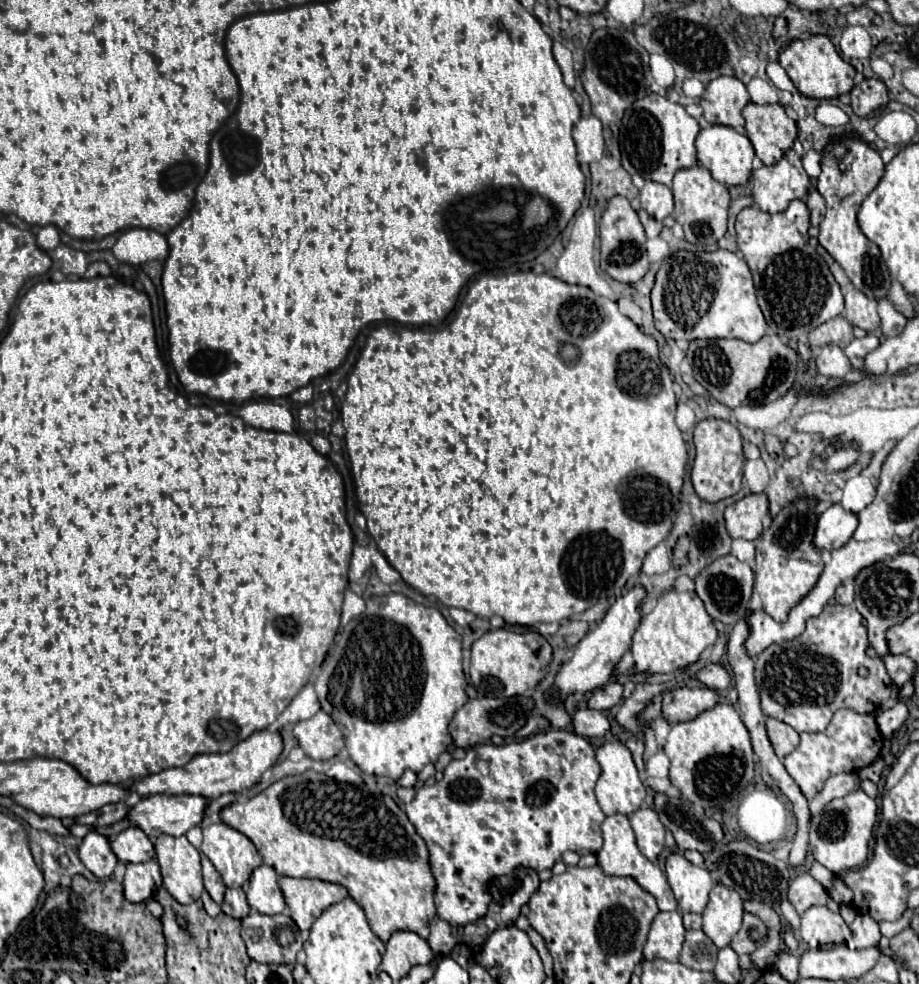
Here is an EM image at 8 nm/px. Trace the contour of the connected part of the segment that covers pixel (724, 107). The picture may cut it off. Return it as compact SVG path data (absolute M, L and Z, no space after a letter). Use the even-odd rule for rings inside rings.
M716 77L702 95L704 119L712 125L726 125L732 129L744 127L742 109L750 103L746 85L736 77Z

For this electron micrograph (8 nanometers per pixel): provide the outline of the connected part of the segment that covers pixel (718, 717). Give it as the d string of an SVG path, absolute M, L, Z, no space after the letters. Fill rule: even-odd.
M720 703L700 713L688 723L674 723L666 737L664 753L670 759L672 785L694 805L718 809L732 793L740 795L754 777L754 753L748 729L740 721L734 707Z

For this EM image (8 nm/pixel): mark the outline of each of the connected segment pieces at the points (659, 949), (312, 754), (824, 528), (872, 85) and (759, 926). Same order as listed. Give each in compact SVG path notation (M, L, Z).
M660 911L650 927L644 945L644 959L678 961L684 943L684 925L680 911Z
M318 711L314 717L296 723L294 737L298 739L298 745L304 749L306 757L314 761L334 759L344 747L342 731L324 711Z
M842 505L828 507L816 525L816 547L822 551L832 551L842 547L858 527L858 515L846 511Z
M864 79L850 91L850 99L858 117L876 117L886 111L888 89L880 79Z
M746 913L744 921L742 921L742 929L738 931L738 935L732 939L732 949L742 955L742 953L752 953L758 947L762 947L766 943L768 937L768 927L764 921L760 921L756 915Z

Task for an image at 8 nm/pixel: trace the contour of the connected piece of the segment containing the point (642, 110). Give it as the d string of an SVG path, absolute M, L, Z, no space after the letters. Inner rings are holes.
M652 93L644 99L638 99L624 113L620 127L622 165L630 175L638 173L642 179L658 181L670 187L676 171L698 165L696 147L694 147L698 133L700 133L698 121L690 117L682 105Z

